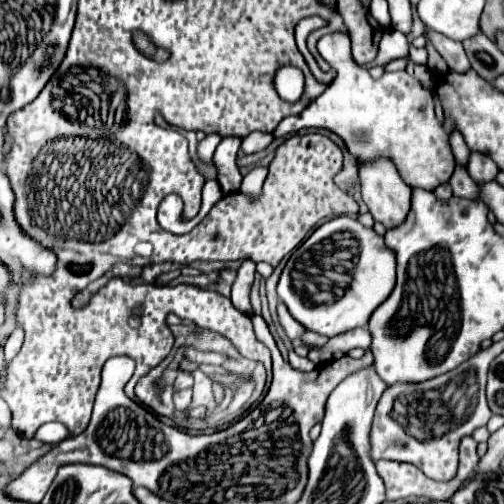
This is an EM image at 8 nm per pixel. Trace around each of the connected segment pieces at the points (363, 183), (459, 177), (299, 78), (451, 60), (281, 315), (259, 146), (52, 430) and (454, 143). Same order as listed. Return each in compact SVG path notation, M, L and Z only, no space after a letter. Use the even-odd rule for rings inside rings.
M376 157L368 159L358 165L358 177L360 177L360 189L362 189L362 199L368 205L368 211L376 221L382 221L386 229L402 223L408 215L410 209L410 187L400 179L396 165L388 157Z
M456 163L456 169L450 177L450 185L454 189L454 195L460 195L460 197L466 197L466 199L476 199L478 197L478 187L476 183L472 181L472 177L466 173L466 167L458 165Z
M281 67L274 76L274 87L282 99L294 103L304 95L304 73L296 67Z
M428 31L428 37L432 41L432 45L438 49L438 53L444 57L444 61L448 63L448 67L456 73L464 73L470 69L470 61L462 49L462 43L452 41L436 31Z
M278 303L278 319L280 319L280 325L284 327L286 335L288 337L298 337L298 339L304 339L308 341L310 337L314 337L314 333L310 333L308 329L304 329L304 325L300 325L286 309L284 303Z
M254 131L254 133L250 133L250 135L246 135L244 139L241 141L241 150L244 154L253 154L256 152L260 152L270 143L272 143L272 135L268 135L268 133L262 133L262 131Z
M44 423L36 433L34 439L40 443L50 443L56 445L60 439L66 439L70 433L62 423Z
M454 129L450 133L450 147L454 151L456 161L462 163L462 165L466 165L466 159L468 159L468 151L470 149L468 149L468 145L466 145L466 141L464 141L464 137L462 137L462 133L458 129Z

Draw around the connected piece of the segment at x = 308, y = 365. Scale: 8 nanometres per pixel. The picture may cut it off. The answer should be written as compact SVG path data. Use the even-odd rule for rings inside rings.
M294 350L289 351L288 361L298 371L312 371L314 369L314 363L310 359L296 355Z

